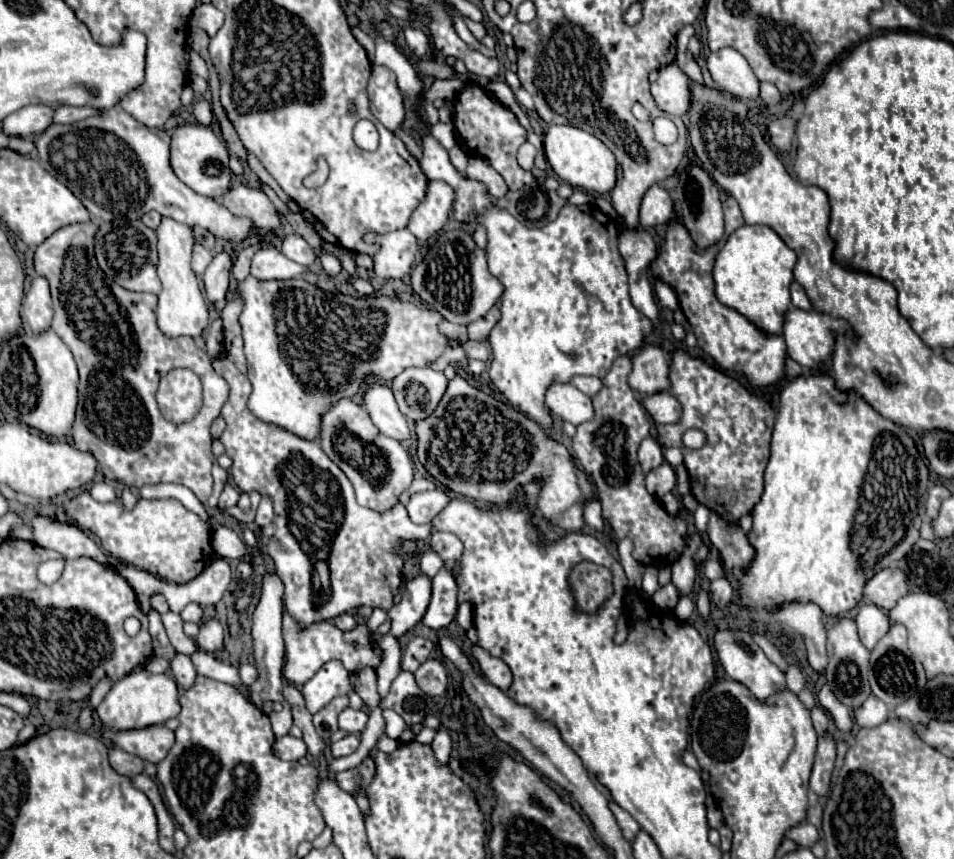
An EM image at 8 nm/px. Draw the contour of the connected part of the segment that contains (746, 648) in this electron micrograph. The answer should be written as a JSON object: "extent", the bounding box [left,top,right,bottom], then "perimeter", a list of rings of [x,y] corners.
{"extent":[715,630,787,700],"perimeter":[[[721,630],[715,634],[715,652],[719,658],[721,668],[725,670],[725,674],[735,680],[741,682],[743,686],[749,688],[749,692],[757,698],[757,700],[767,700],[769,696],[787,690],[785,686],[785,674],[779,672],[779,668],[767,660],[767,656],[763,654],[763,650],[753,642],[753,638],[747,632],[741,630]]]}

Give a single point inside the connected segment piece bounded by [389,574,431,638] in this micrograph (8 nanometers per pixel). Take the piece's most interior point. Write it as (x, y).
(412, 608)

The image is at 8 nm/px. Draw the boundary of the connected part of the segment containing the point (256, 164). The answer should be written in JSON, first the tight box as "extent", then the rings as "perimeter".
{"extent":[247,152,291,202],"perimeter":[[[247,152],[247,164],[249,164],[249,168],[251,168],[251,172],[263,182],[263,184],[267,184],[267,186],[271,186],[275,192],[277,192],[277,196],[283,200],[283,202],[287,202],[287,200],[291,200],[283,190],[281,190],[281,186],[271,178],[271,174],[267,174],[267,170],[263,168],[263,164],[251,154],[251,152]]]}

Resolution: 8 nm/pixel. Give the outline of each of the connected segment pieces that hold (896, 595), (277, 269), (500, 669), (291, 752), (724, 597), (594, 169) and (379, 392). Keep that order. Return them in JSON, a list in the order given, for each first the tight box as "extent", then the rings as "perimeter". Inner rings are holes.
[{"extent":[865,568,909,610],"perimeter":[[[897,568],[881,570],[865,586],[865,596],[883,610],[891,610],[897,604],[897,600],[903,598],[905,594],[909,594],[907,578]]]},{"extent":[251,248,309,280],"perimeter":[[[261,248],[255,252],[251,262],[251,276],[257,280],[287,280],[307,274],[309,268],[289,260],[277,248]]]},{"extent":[473,646,513,690],"perimeter":[[[473,646],[473,656],[475,656],[475,660],[479,662],[479,668],[481,668],[483,676],[485,676],[491,684],[499,686],[501,690],[507,690],[507,688],[511,686],[513,674],[511,674],[511,668],[509,668],[503,660],[493,658],[491,654],[487,654],[487,652],[485,652],[483,648],[479,648],[479,646]]]},{"extent":[273,734,307,760],"perimeter":[[[291,734],[277,738],[273,744],[273,750],[275,750],[275,756],[281,760],[299,760],[307,754],[305,742],[301,738],[293,738]]]},{"extent":[709,578,733,608],"perimeter":[[[717,578],[711,582],[711,588],[709,588],[709,594],[711,594],[711,602],[717,606],[717,608],[725,608],[731,600],[733,600],[733,586],[729,582],[729,578]]]},{"extent":[543,126,615,192],"perimeter":[[[549,126],[543,138],[543,150],[545,158],[551,166],[551,170],[567,184],[575,188],[583,188],[587,192],[611,192],[615,186],[615,156],[613,152],[593,134],[575,128],[575,126]]]},{"extent":[365,382,411,442],"perimeter":[[[375,382],[365,392],[365,408],[373,420],[373,424],[381,430],[381,434],[395,438],[399,442],[411,440],[411,430],[407,418],[399,412],[393,392],[383,384]]]}]

